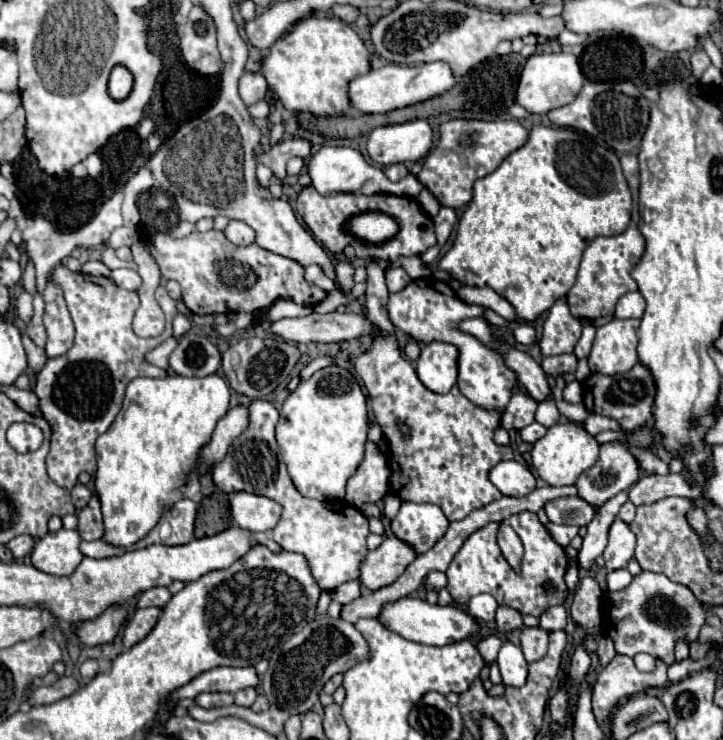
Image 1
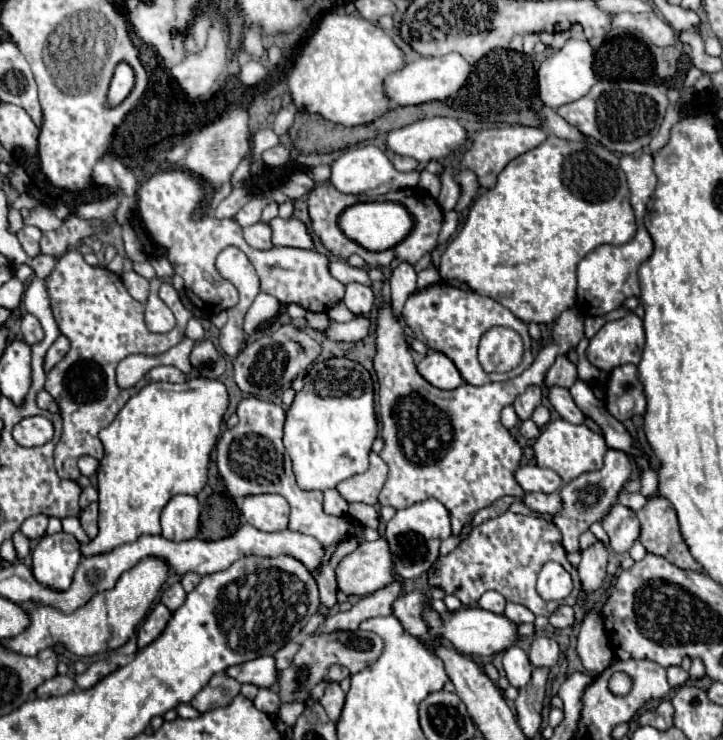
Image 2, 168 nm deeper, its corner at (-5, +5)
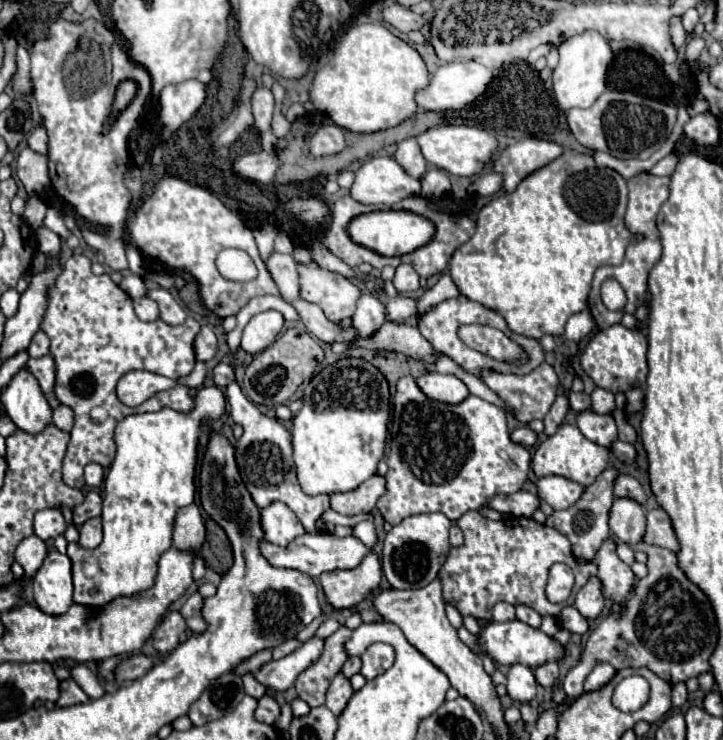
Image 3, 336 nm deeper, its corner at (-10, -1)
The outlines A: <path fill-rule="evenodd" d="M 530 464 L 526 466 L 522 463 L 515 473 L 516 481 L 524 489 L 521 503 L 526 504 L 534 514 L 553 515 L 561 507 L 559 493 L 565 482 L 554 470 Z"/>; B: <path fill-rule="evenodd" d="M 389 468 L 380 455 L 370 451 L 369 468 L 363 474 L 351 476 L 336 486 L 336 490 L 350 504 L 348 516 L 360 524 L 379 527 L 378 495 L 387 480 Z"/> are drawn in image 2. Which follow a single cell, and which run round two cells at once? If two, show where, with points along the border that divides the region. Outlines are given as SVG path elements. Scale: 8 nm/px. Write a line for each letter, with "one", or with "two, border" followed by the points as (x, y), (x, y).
A: two, border (524, 493), (527, 491), (558, 493)
B: two, border (349, 503), (363, 502), (376, 506)

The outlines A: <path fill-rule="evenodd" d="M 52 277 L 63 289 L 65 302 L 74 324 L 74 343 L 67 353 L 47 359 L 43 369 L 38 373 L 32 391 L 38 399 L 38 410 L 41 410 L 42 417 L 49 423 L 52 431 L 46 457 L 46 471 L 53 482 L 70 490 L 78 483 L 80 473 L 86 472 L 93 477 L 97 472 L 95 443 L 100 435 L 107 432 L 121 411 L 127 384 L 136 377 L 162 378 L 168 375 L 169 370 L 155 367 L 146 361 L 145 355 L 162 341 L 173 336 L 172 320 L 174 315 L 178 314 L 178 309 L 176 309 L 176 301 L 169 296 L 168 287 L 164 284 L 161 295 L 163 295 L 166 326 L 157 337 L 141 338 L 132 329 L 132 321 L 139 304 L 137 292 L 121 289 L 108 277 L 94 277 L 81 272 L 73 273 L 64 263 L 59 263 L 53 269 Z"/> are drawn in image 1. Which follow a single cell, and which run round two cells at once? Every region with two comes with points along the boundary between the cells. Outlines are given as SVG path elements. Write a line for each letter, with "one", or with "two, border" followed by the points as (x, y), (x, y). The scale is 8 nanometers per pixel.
A: one

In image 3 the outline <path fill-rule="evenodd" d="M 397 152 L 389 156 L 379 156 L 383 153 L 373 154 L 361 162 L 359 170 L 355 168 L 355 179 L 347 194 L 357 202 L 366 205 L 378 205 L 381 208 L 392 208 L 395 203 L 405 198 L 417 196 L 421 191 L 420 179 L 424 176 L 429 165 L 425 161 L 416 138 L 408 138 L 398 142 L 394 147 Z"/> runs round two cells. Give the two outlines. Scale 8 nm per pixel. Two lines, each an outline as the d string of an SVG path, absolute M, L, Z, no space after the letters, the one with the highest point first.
M408 138L408 140L398 142L394 150L397 150L395 153L392 152L394 159L409 176L417 179L424 176L429 165L423 157L416 138Z
M383 153L373 154L361 162L359 170L355 168L355 179L347 194L357 202L366 205L378 205L381 208L392 208L395 203L405 198L417 196L421 191L420 179L413 178L399 166L393 155L379 156Z

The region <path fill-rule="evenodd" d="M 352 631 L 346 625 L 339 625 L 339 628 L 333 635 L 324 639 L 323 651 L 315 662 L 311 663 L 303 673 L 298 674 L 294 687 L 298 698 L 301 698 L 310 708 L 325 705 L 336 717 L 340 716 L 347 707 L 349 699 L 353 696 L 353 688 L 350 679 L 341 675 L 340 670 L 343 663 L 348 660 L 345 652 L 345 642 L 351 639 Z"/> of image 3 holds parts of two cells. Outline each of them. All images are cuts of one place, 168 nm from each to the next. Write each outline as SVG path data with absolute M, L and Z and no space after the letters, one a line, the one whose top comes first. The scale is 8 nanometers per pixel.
M339 625L333 635L324 639L323 651L318 660L298 674L294 684L297 697L307 702L310 708L325 704L329 684L336 674L340 674L343 663L348 660L345 642L351 639L351 635L350 628Z
M341 673L336 674L326 691L326 701L324 705L331 710L332 714L338 717L347 707L347 703L349 703L349 699L351 699L353 693L350 679L345 678Z

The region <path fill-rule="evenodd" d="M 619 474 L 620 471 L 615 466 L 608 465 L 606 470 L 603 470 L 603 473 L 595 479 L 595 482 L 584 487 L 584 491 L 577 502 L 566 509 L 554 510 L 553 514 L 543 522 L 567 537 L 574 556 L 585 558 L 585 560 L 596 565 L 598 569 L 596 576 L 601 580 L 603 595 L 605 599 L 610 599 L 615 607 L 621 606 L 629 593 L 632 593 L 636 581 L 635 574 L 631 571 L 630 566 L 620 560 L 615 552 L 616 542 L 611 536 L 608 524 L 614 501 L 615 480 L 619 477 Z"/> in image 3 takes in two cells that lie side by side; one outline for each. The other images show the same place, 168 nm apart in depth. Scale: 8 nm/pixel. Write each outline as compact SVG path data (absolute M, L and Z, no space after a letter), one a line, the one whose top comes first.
M608 465L606 470L603 470L603 473L595 479L595 482L584 487L584 491L577 502L566 509L554 510L553 514L543 522L567 537L574 556L591 561L603 542L611 537L608 520L613 507L615 480L619 477L619 474L620 471L615 466Z
M613 536L605 540L591 559L591 563L598 569L596 576L601 580L605 599L610 599L617 607L622 605L629 593L632 593L636 577L630 566L619 559L615 552L615 544Z

